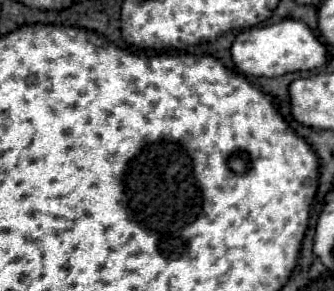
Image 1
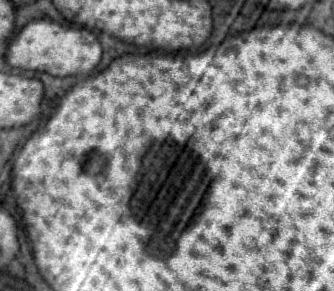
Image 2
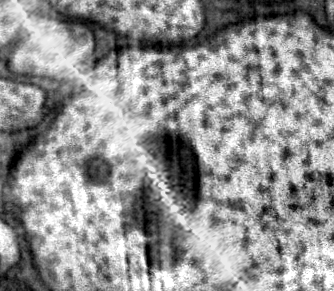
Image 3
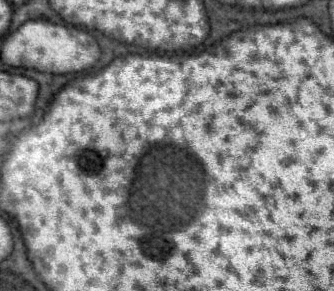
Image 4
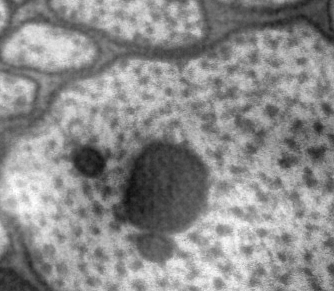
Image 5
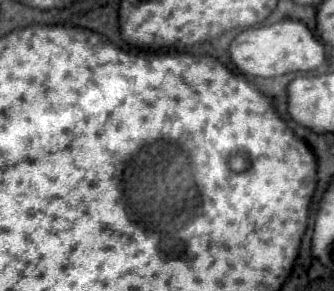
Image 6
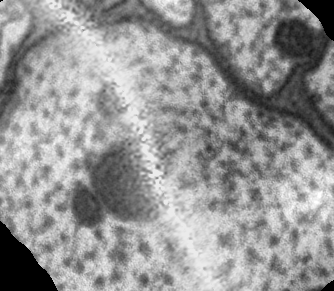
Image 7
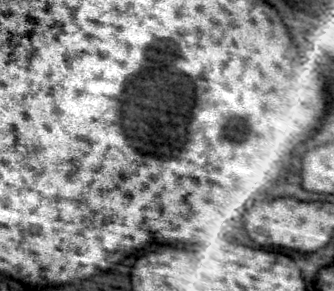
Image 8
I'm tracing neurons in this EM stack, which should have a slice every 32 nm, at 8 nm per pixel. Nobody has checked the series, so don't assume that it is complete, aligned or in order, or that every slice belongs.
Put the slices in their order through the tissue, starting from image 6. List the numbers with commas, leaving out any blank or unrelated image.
6, 1, 2, 8, 3, 4, 5, 7

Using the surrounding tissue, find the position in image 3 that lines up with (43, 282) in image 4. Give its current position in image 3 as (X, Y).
(48, 290)

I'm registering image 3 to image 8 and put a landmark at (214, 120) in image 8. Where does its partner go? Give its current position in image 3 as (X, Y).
(119, 181)

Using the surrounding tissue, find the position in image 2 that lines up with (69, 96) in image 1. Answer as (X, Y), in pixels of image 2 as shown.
(264, 96)

